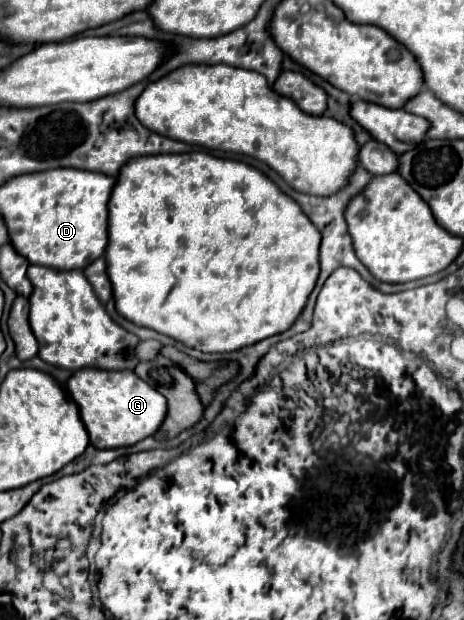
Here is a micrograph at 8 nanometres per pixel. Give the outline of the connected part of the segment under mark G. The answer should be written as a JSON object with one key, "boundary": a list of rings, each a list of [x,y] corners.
{"boundary":[[[84,368],[68,378],[66,388],[78,404],[82,422],[90,434],[90,444],[96,448],[132,446],[152,436],[166,416],[164,396],[154,392],[154,388],[134,372],[102,372],[100,368]]]}

